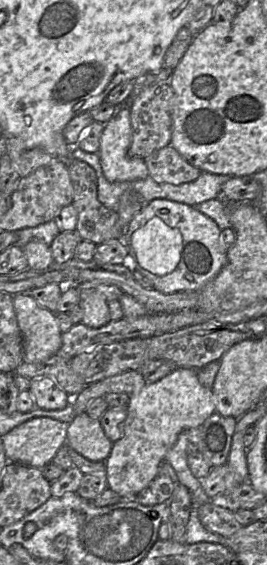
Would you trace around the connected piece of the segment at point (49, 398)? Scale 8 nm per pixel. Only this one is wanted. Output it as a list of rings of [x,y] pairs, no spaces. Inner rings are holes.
[[[38,377],[30,380],[28,390],[38,408],[60,410],[65,408],[74,397],[68,395],[51,377]]]

